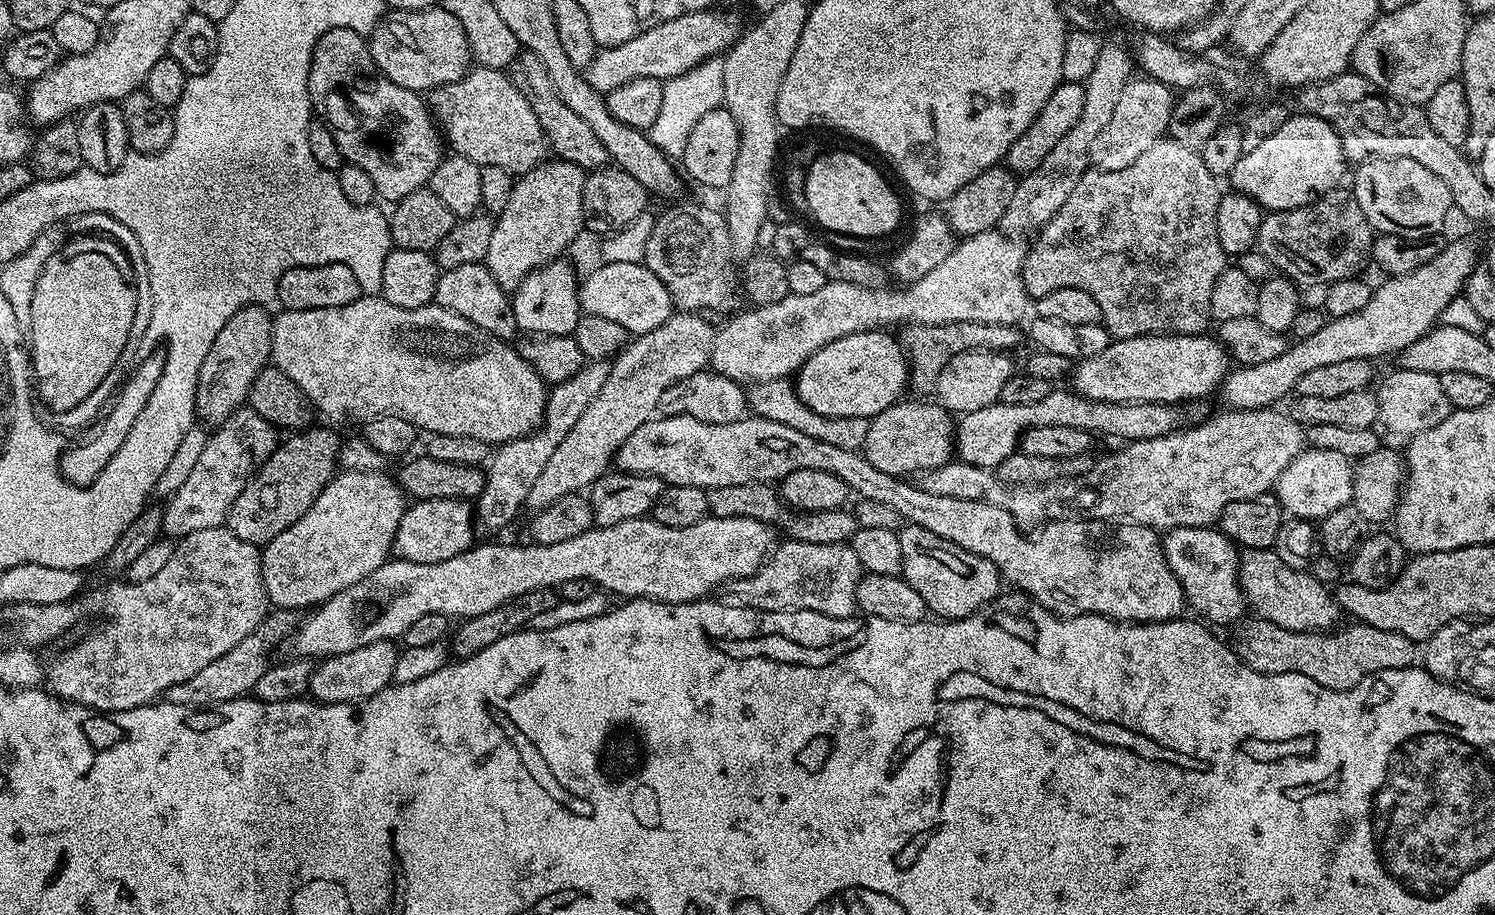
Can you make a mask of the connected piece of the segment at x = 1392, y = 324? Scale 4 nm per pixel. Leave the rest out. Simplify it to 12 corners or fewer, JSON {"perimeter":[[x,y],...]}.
{"perimeter":[[1470,241],[1377,283],[1270,362],[1229,371],[1225,405],[1271,408],[1302,374],[1395,357],[1477,267]]}

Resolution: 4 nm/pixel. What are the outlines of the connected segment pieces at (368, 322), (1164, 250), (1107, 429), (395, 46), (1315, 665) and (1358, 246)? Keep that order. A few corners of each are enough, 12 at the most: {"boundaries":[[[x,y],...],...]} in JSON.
{"boundaries":[[[379,294],[284,310],[271,363],[332,420],[489,446],[544,423],[506,340]],[[1165,138],[1089,167],[1024,254],[1113,339],[1213,323],[1218,178]],[[1054,390],[1030,406],[965,412],[954,452],[995,468],[1027,428],[1149,440],[1201,424],[1203,399],[1098,402]],[[442,6],[389,11],[367,42],[411,92],[458,82],[466,30]],[[1244,618],[1231,647],[1270,674],[1350,690],[1410,668],[1417,641],[1349,623],[1291,632]],[[1337,186],[1268,212],[1256,243],[1277,273],[1327,286],[1372,255],[1374,229]]]}

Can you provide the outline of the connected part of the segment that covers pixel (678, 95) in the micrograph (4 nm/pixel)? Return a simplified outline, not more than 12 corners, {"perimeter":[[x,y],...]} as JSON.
{"perimeter":[[723,59],[664,81],[650,135],[683,157],[702,114],[721,107]]}

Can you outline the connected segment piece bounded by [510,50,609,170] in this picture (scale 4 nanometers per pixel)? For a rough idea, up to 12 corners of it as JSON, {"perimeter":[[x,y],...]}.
{"perimeter":[[533,52],[510,65],[559,159],[609,163],[594,130],[562,102]]}

